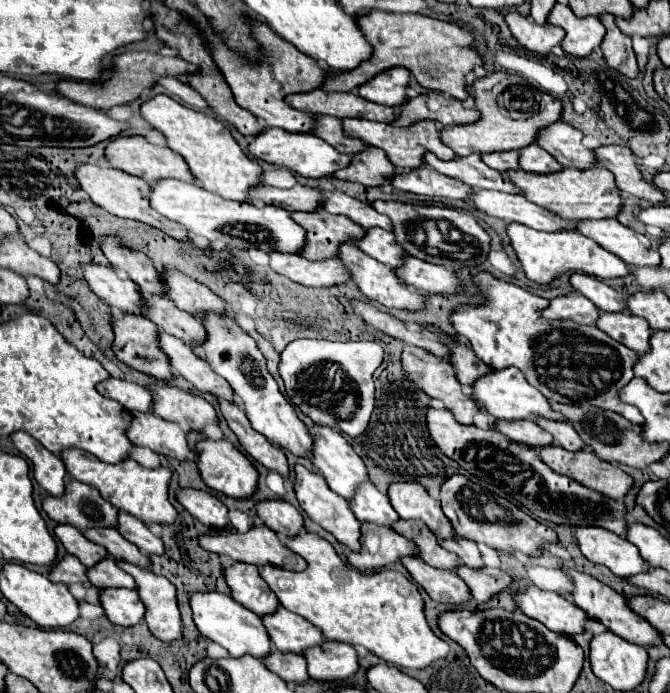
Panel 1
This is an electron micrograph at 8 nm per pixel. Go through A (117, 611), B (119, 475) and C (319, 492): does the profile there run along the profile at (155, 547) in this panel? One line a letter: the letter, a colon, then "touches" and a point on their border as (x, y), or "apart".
A: apart
B: touches (133, 515)
C: apart

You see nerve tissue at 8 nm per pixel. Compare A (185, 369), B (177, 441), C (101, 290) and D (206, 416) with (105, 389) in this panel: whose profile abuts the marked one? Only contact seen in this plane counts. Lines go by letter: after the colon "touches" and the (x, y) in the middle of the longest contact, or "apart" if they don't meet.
A: apart
B: touches (141, 411)
C: apart
D: touches (152, 397)

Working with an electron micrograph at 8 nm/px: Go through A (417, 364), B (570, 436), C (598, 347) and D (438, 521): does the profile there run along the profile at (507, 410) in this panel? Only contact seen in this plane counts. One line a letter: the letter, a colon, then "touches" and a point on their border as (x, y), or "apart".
A: touches (475, 400)
B: touches (549, 419)
C: touches (525, 379)
D: apart

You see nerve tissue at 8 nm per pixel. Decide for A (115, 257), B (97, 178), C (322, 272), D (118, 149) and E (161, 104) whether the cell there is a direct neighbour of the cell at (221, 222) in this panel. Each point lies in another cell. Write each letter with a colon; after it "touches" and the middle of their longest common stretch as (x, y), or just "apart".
A: apart
B: touches (167, 217)
C: touches (285, 252)
D: touches (174, 179)
E: touches (221, 195)

